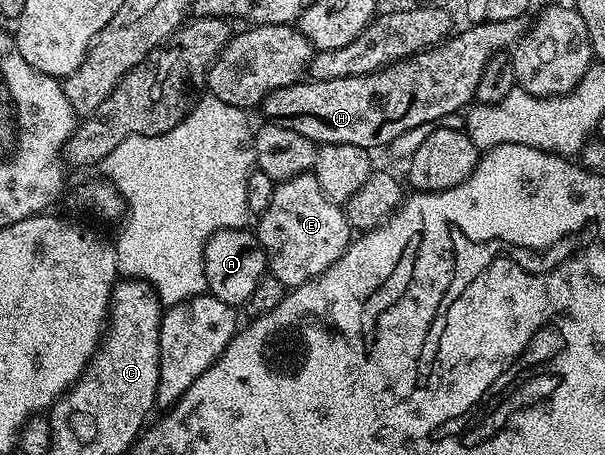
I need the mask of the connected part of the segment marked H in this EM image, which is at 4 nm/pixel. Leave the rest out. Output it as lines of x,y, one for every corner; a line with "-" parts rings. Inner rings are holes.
526,17
503,21
484,20
465,27
467,29
463,33
455,32
441,45
433,45
423,53
416,53
395,65
385,65
375,73
327,81
303,79
295,85
280,87
263,99
260,112
266,116
263,118
267,122
292,127
292,131
300,131
304,139
312,139
319,146
348,143
352,147
371,151
377,151
381,145
382,148
388,147
397,137
404,135
404,131
411,131
429,121
437,123
444,115
465,110
474,101
474,92
480,83
480,75
484,75
484,67
488,67
488,59
498,53
513,50
519,39
526,34
528,21

